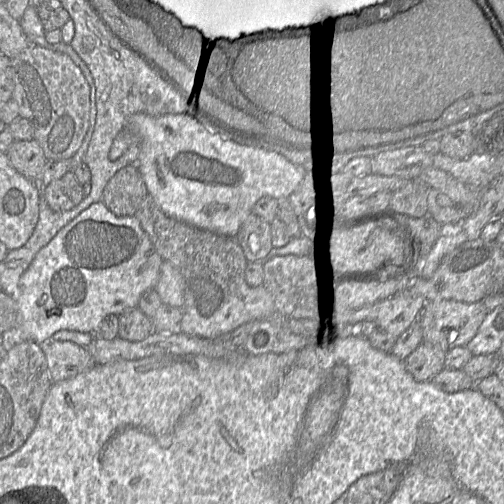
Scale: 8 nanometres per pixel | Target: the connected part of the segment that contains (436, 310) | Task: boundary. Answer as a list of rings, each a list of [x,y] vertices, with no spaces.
[[[439,299],[426,302],[417,322],[422,329],[423,342],[438,346],[447,352],[456,346],[466,346],[476,335],[486,314],[487,309],[482,301],[465,303]]]

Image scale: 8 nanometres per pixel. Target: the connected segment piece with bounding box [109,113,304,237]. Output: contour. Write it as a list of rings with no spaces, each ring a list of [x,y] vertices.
[[[138,113],[131,116],[126,127],[112,143],[110,160],[120,158],[132,144],[140,147],[136,166],[146,184],[148,194],[166,215],[198,229],[227,237],[237,235],[260,198],[270,196],[275,199],[287,199],[304,178],[303,170],[281,154],[247,145],[244,140],[240,142],[224,140],[212,133],[198,115],[154,117]]]

